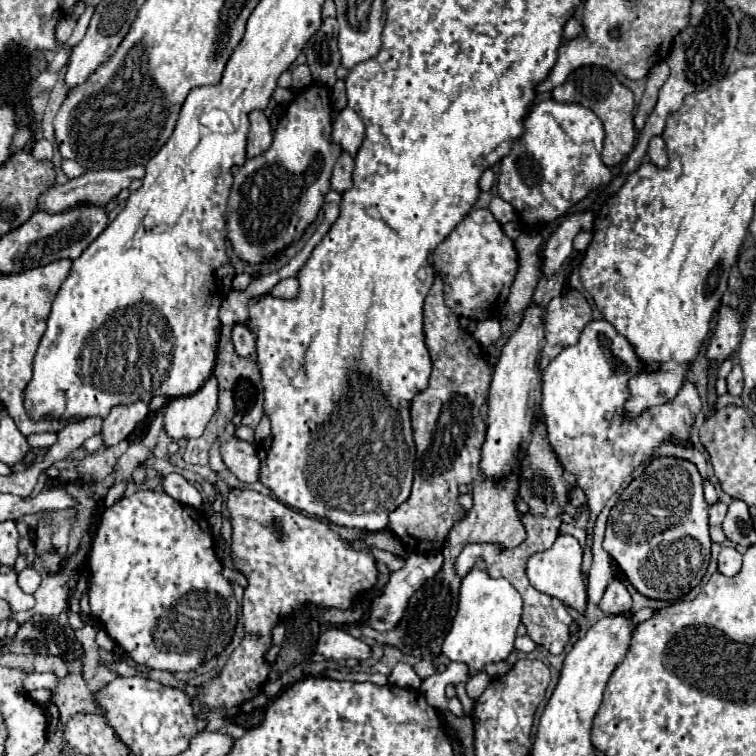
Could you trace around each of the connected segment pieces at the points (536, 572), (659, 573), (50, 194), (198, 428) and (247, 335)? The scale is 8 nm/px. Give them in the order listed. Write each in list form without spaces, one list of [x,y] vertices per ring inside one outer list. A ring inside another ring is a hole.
[[[560,535],[548,551],[532,555],[532,559],[528,559],[526,573],[536,591],[556,597],[566,607],[572,607],[580,615],[586,615],[586,597],[588,595],[586,595],[586,577],[582,573],[582,547],[578,545],[578,541],[572,535]]]
[[[658,457],[624,489],[612,507],[604,549],[640,595],[674,603],[702,581],[710,563],[708,505],[704,501],[702,483],[692,463]]]
[[[128,167],[122,171],[88,171],[76,179],[70,179],[66,185],[56,185],[48,189],[38,203],[38,209],[48,213],[60,213],[78,203],[106,205],[134,179],[144,177],[144,167]]]
[[[214,377],[204,383],[200,391],[188,397],[176,397],[166,405],[164,413],[164,431],[170,439],[198,439],[204,433],[204,427],[216,413],[218,401],[218,383]]]
[[[242,323],[234,325],[232,343],[236,347],[236,353],[244,359],[256,353],[256,333],[248,325],[242,325]]]

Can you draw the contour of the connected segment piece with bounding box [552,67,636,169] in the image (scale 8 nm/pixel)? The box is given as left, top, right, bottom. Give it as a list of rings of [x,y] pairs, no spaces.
[[[580,67],[568,75],[564,85],[552,91],[552,99],[560,103],[578,103],[582,107],[592,109],[600,117],[606,131],[606,141],[602,151],[602,161],[606,167],[616,169],[626,159],[626,155],[634,149],[634,143],[636,143],[634,95],[616,79],[612,71],[604,71],[600,67]]]

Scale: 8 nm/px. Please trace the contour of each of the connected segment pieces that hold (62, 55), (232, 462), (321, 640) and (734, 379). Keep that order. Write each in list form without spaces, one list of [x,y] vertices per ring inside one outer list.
[[[60,45],[56,55],[54,55],[54,61],[50,65],[50,71],[60,71],[66,65],[66,61],[68,61],[68,53],[70,53],[70,49],[66,45]]]
[[[230,437],[222,447],[220,455],[232,475],[236,475],[242,483],[258,481],[260,461],[256,457],[256,449],[252,443],[242,441],[238,437]]]
[[[332,627],[318,637],[316,653],[320,653],[322,657],[328,657],[328,659],[334,659],[334,661],[350,659],[350,657],[362,661],[362,659],[370,657],[370,647],[362,639],[352,637],[348,631],[340,629],[340,627]]]
[[[734,363],[730,375],[726,377],[726,383],[728,383],[728,393],[730,395],[740,395],[740,391],[742,391],[742,371],[740,371],[738,363]]]

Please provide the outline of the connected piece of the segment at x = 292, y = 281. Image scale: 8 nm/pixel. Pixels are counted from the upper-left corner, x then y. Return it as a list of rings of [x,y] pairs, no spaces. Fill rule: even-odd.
[[[296,277],[282,279],[282,281],[270,291],[270,295],[282,297],[282,299],[296,299],[296,297],[298,297],[298,279],[296,279]]]

